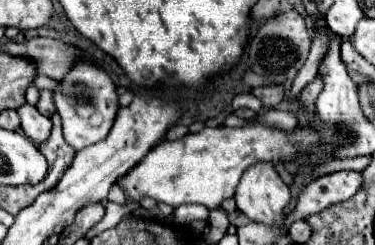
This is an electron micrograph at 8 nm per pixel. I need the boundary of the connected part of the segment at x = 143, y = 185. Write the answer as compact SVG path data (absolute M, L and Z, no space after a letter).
M251 123L245 127L205 127L199 133L187 133L177 141L161 141L155 145L133 169L121 175L115 185L123 189L125 203L139 203L151 197L159 203L167 203L177 209L185 203L199 203L209 211L221 209L221 201L233 197L241 173L255 161L283 161L291 159L297 151L317 147L321 141L319 131L307 127L285 135L281 131Z

